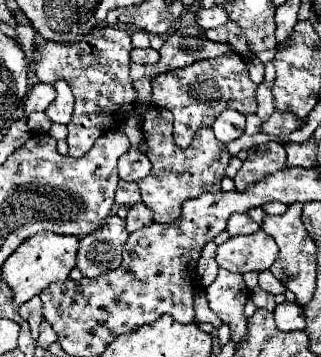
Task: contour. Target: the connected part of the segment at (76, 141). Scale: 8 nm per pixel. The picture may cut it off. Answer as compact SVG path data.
M103 27L89 31L79 43L61 45L49 43L43 37L35 35L35 73L43 83L55 83L61 77L67 77L75 93L75 111L67 125L69 135L69 155L83 157L101 133L115 129L119 125L121 109L135 103L135 89L129 77L131 63L131 37L117 27Z

